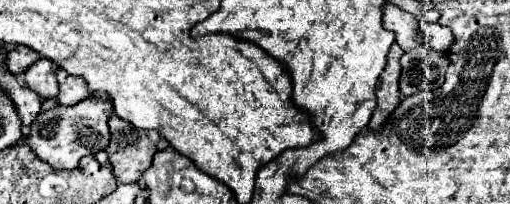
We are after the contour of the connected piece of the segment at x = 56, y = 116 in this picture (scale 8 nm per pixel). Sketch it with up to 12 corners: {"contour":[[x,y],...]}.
{"contour":[[109,98],[41,112],[27,134],[55,170],[109,144]]}

